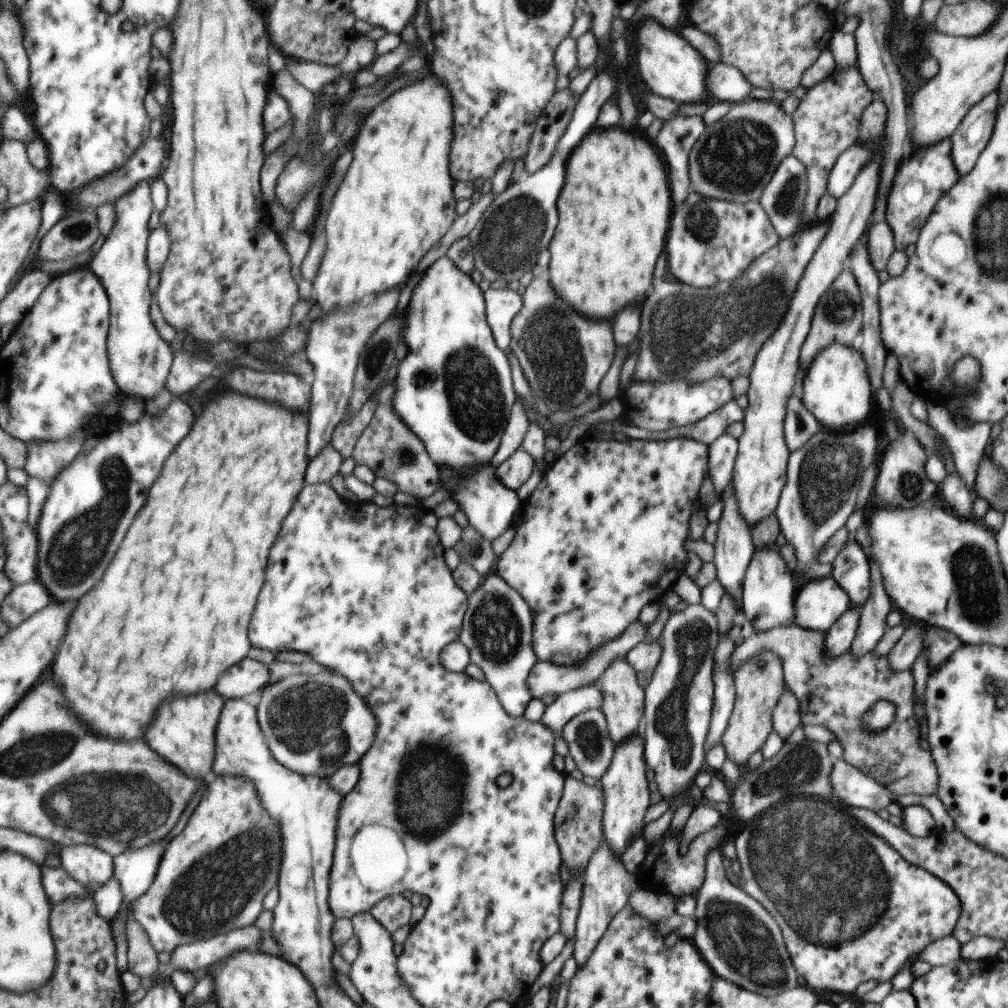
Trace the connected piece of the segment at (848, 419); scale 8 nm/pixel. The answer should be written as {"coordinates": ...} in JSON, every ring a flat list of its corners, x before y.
{"coordinates":[[832,343,815,358,801,378,800,402,825,430,849,432,863,425,869,412,869,375,861,352]]}

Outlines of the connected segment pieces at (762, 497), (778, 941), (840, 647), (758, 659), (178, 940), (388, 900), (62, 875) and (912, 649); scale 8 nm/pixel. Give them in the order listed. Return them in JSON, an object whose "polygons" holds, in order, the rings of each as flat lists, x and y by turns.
{"polygons":[[[879,160,863,166,847,193,836,200,836,208,828,221,831,234,822,239,819,250,815,250,815,258,810,259,811,266,806,266,807,274,803,274,803,282,798,282,799,290,795,290,795,298,791,298,791,310,786,311,787,322,783,322,783,326,779,326,779,330,775,330,758,351,747,376,747,407,743,411,742,434,737,439,738,448,730,480,738,514,749,528,774,513,786,485,790,453,784,442,784,415,786,401,792,396,799,377,801,349,818,303,845,269,850,251,867,229,867,220,875,204,875,192,878,192,879,168]],[[719,848,708,855,705,881,694,895,696,930,692,942,698,952,719,978,765,997,786,991,785,984,800,984,775,920,753,898,728,882,721,856]],[[851,604,850,608,839,616,826,631,825,654,827,659,847,653,858,626,859,607]],[[763,652,733,672,734,704,722,737,726,758,735,765,745,765,751,754,765,745,772,731,772,711,785,690,785,670,777,655]],[[213,776,203,792,205,794,183,831,168,844,154,886,132,911,158,954,171,954,179,946,254,925,263,913,263,898,271,888,278,887,281,838,273,830,267,810,261,808,255,786,247,778]],[[399,893,388,895,380,901,369,913,382,924,386,931,395,932,409,923,411,904]],[[42,866,44,887,53,904,59,904,67,898,89,895,87,887,82,886,74,877,71,877,63,867]],[[921,624,906,628,886,656,887,663,890,664,890,670,895,673,910,671,915,659,922,651,923,638,924,626]]]}

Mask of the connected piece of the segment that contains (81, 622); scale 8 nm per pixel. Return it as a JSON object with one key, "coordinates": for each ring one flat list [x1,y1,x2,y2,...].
{"coordinates":[[227,392,215,398,205,408,203,416,195,422,191,434,179,444,179,450,171,454,159,482,155,482,151,490,151,498,143,508,143,514,139,514,127,538,123,540,119,554,115,554,115,560,107,568,105,576,95,584,95,590,91,590,87,598,79,600,69,622,67,638,53,664,53,678,59,682,59,686,63,686,63,690,67,690,67,702,71,702,71,710,75,710,75,714,79,714,79,718,83,718,83,722,91,726,91,734,103,734,103,738,127,738,127,740,143,738,151,722,157,718,159,708,167,700,173,700,175,696,209,692,211,688,215,688,219,676,227,668,231,668,233,664,249,656,253,648,249,640,249,626,251,626,253,606,257,606,257,598,265,584,265,568,271,552,269,548,275,544,285,516,291,512,293,502,297,500,297,496,302,493,306,485,306,475,311,462,309,437,309,415,305,415,302,411,275,406,257,398,247,398,239,392]]}

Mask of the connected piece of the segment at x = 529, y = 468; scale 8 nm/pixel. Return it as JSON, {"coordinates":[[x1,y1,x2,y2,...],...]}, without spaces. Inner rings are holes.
{"coordinates":[[516,449,507,459,494,468,502,486,516,491,533,472,534,463,531,456,522,449]]}

